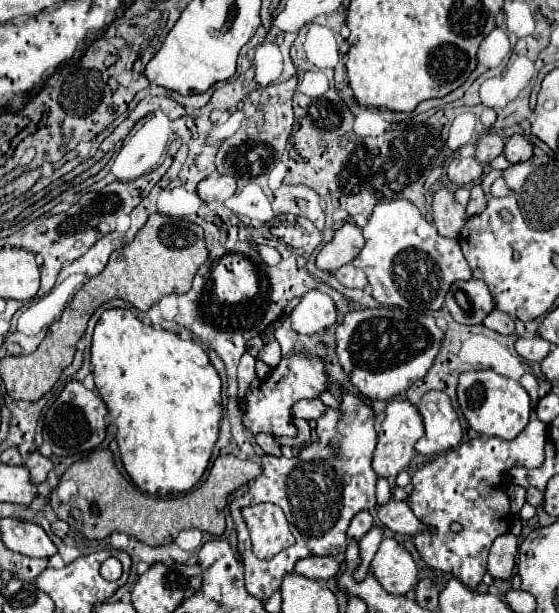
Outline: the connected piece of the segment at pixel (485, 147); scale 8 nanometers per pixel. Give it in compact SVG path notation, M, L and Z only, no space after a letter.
M488 132L480 138L478 146L476 146L476 160L478 162L492 162L496 156L500 156L504 152L504 138L496 132Z

